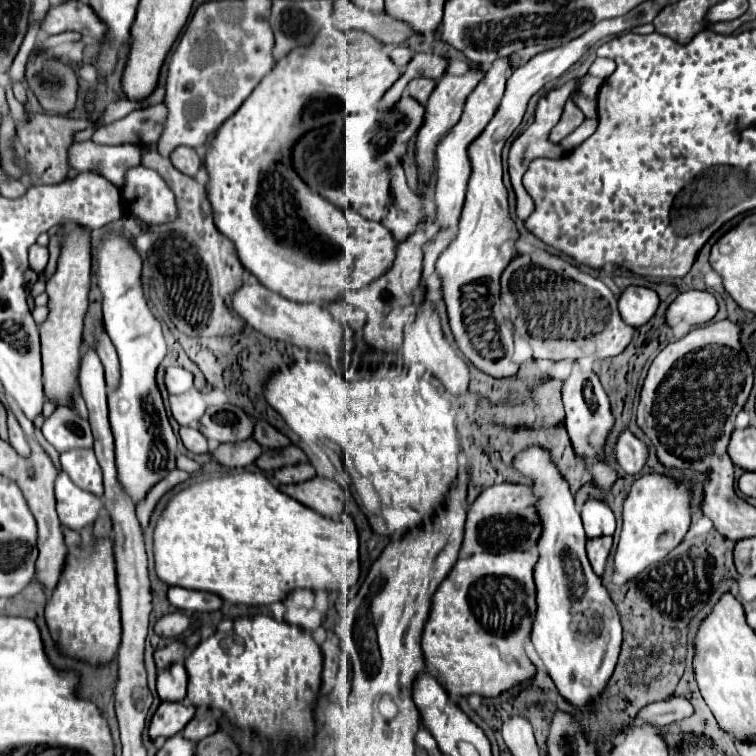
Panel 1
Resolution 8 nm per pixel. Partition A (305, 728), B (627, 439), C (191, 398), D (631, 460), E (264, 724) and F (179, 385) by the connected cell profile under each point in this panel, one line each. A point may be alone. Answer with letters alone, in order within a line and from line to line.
A E
B D
C
F

